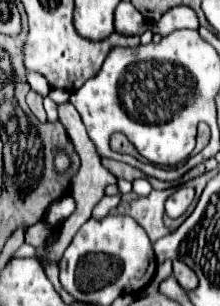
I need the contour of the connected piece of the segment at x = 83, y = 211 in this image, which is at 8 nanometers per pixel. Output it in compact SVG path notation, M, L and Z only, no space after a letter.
M65 102L65 104L59 106L59 122L65 124L65 130L67 130L67 134L69 134L69 138L71 138L71 142L73 142L73 146L75 146L75 150L77 150L77 154L79 154L79 158L81 158L81 168L79 168L79 172L73 176L71 190L69 190L71 196L73 196L75 202L77 202L77 210L63 222L63 230L59 232L59 238L57 238L53 244L49 244L49 248L47 248L47 252L45 252L43 260L41 260L41 266L43 266L43 268L45 268L47 264L51 264L51 262L59 262L59 260L61 260L61 256L63 256L67 244L73 240L73 236L77 234L77 230L89 220L93 206L105 196L105 188L107 188L109 184L117 184L117 178L103 168L101 156L97 154L95 144L91 142L91 138L89 138L89 134L87 134L87 130L85 130L85 124L83 124L81 118L79 118L77 108L75 108L71 102Z

